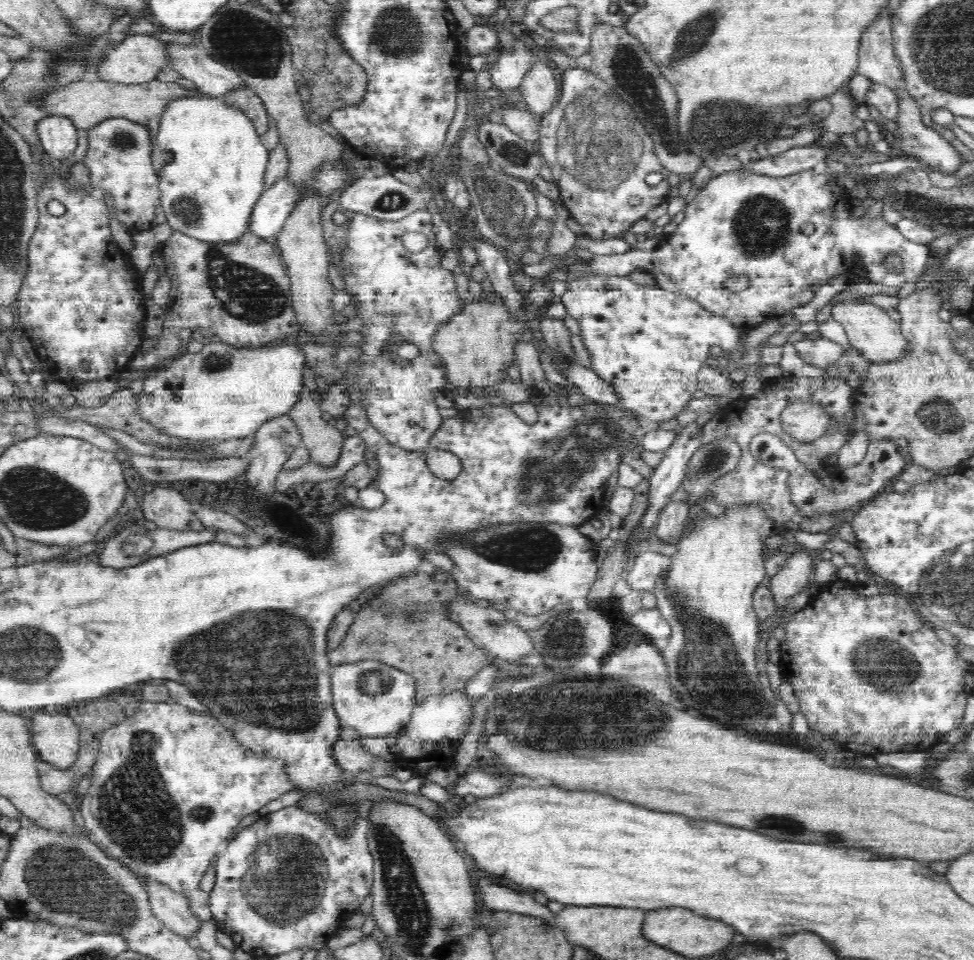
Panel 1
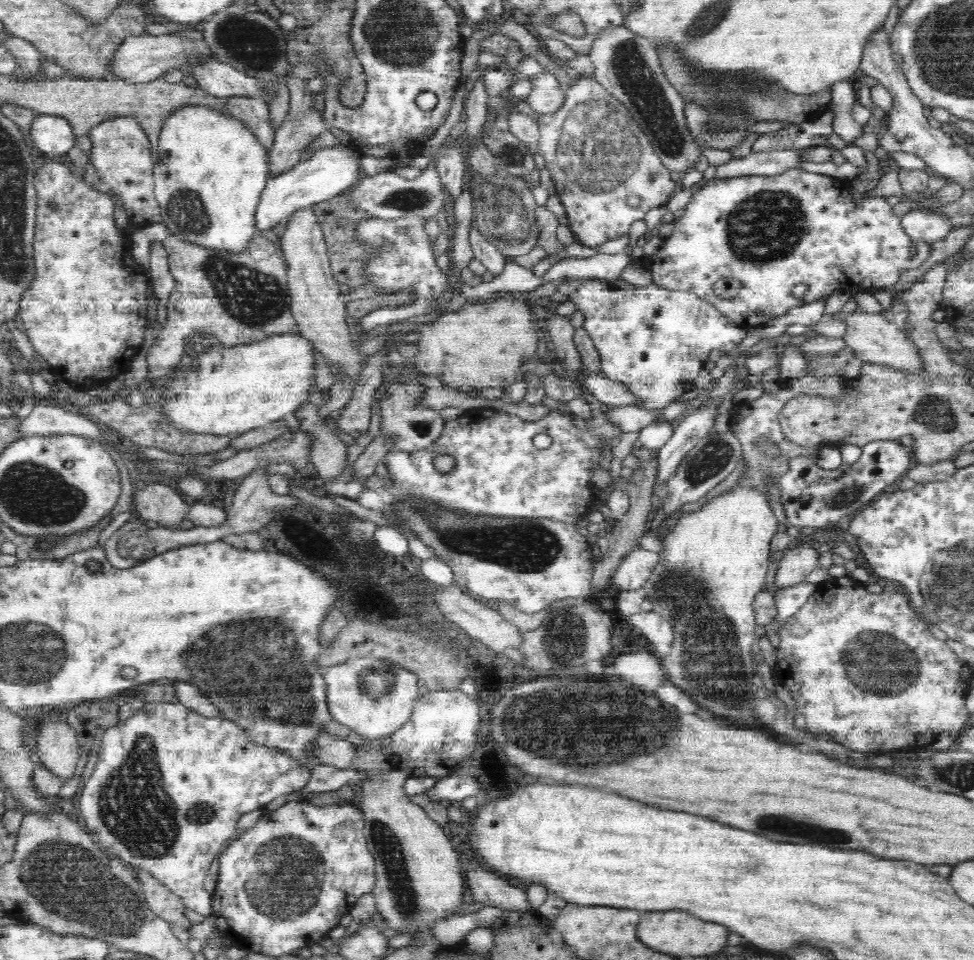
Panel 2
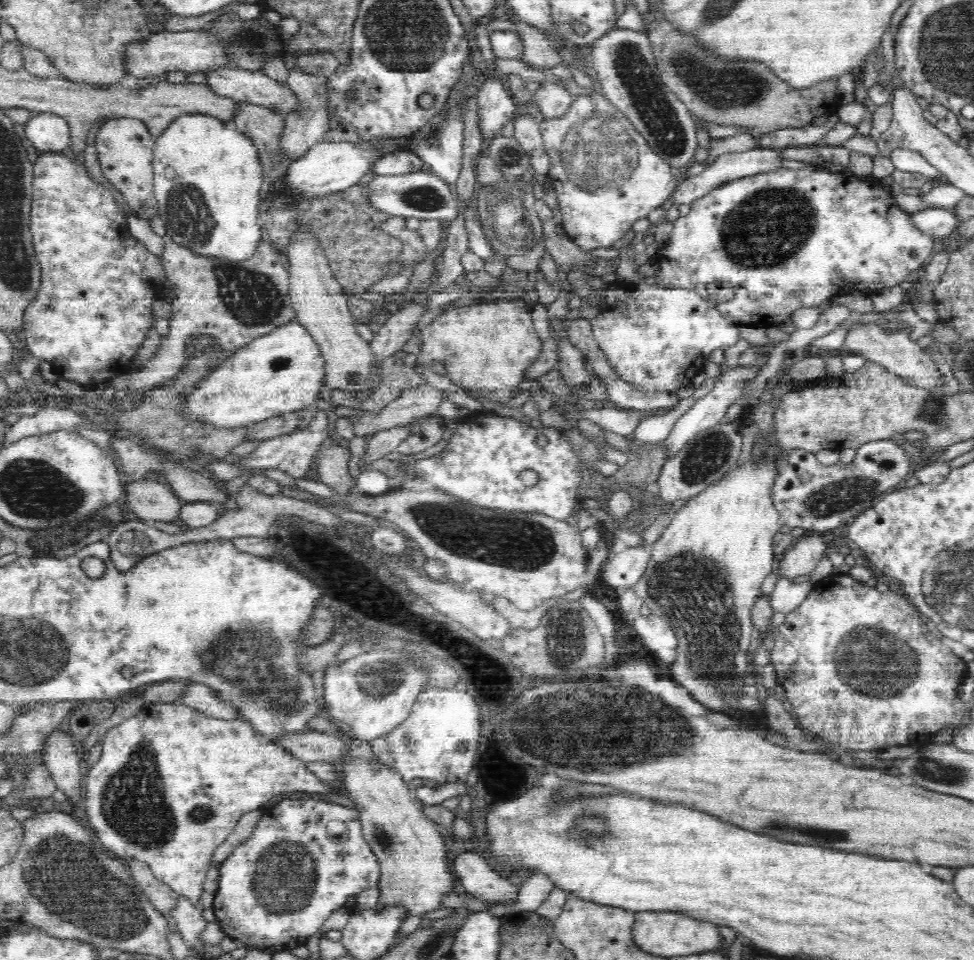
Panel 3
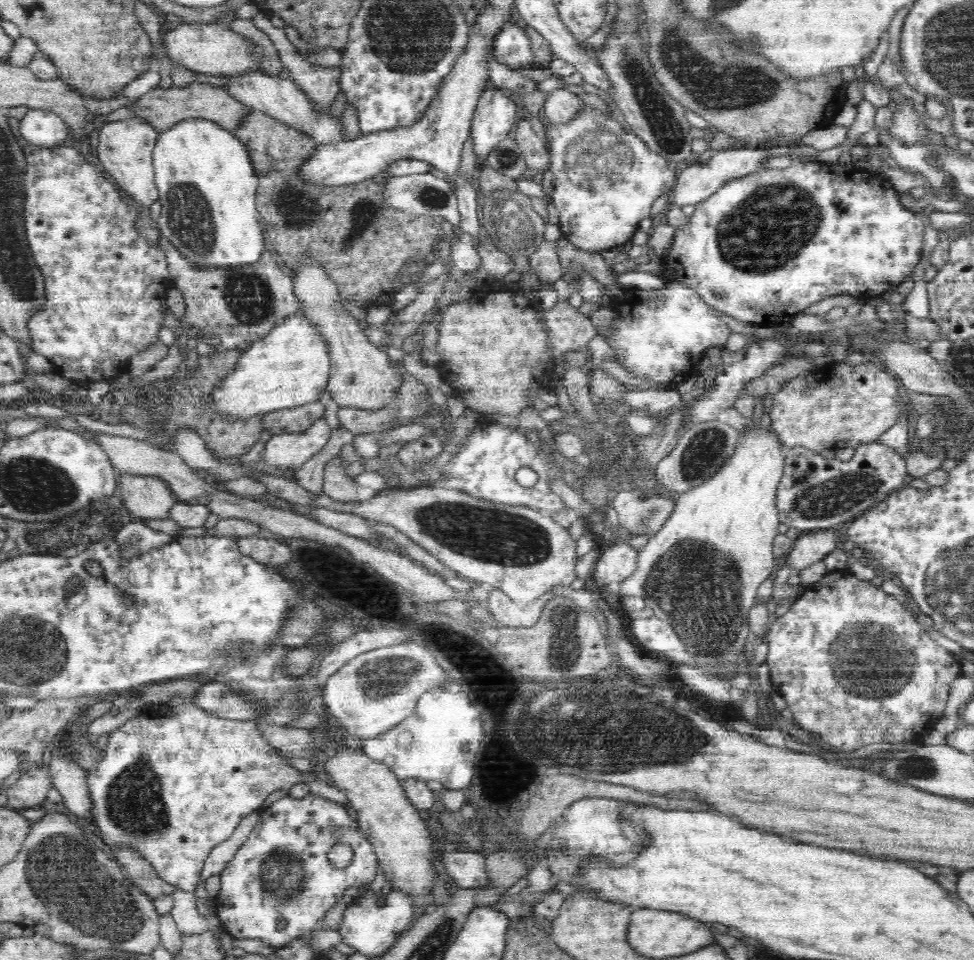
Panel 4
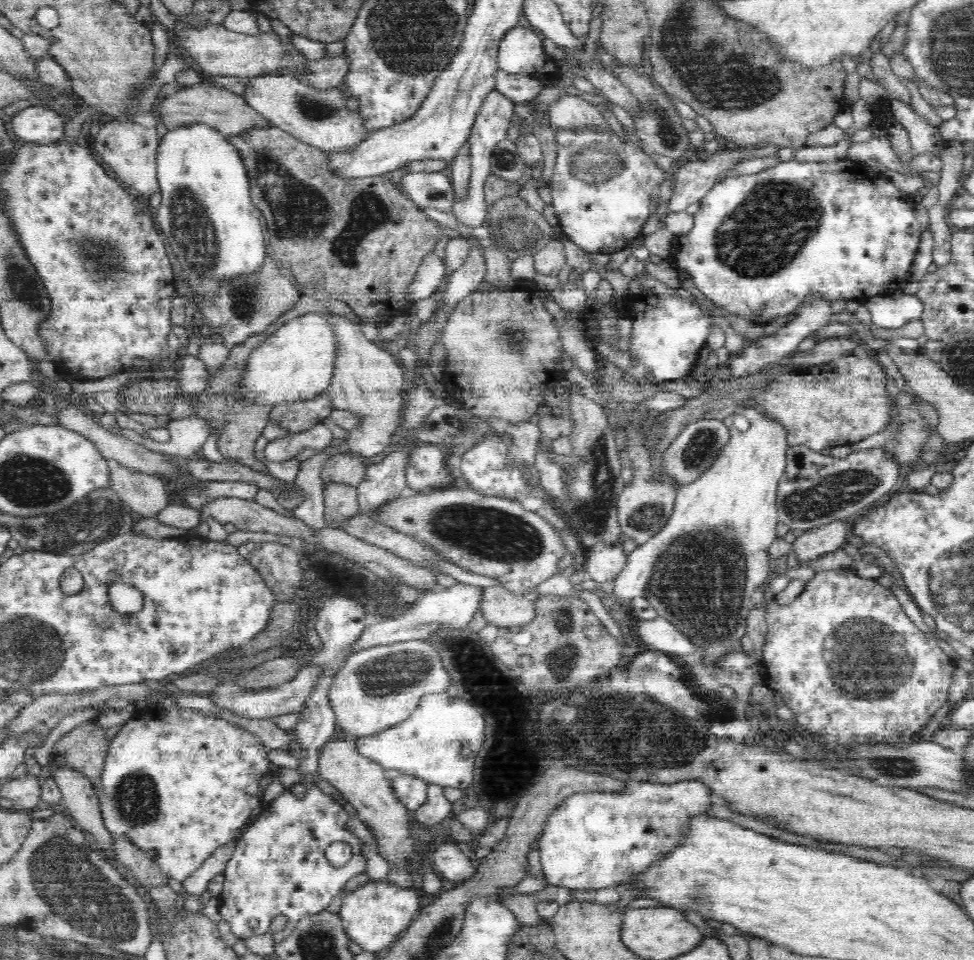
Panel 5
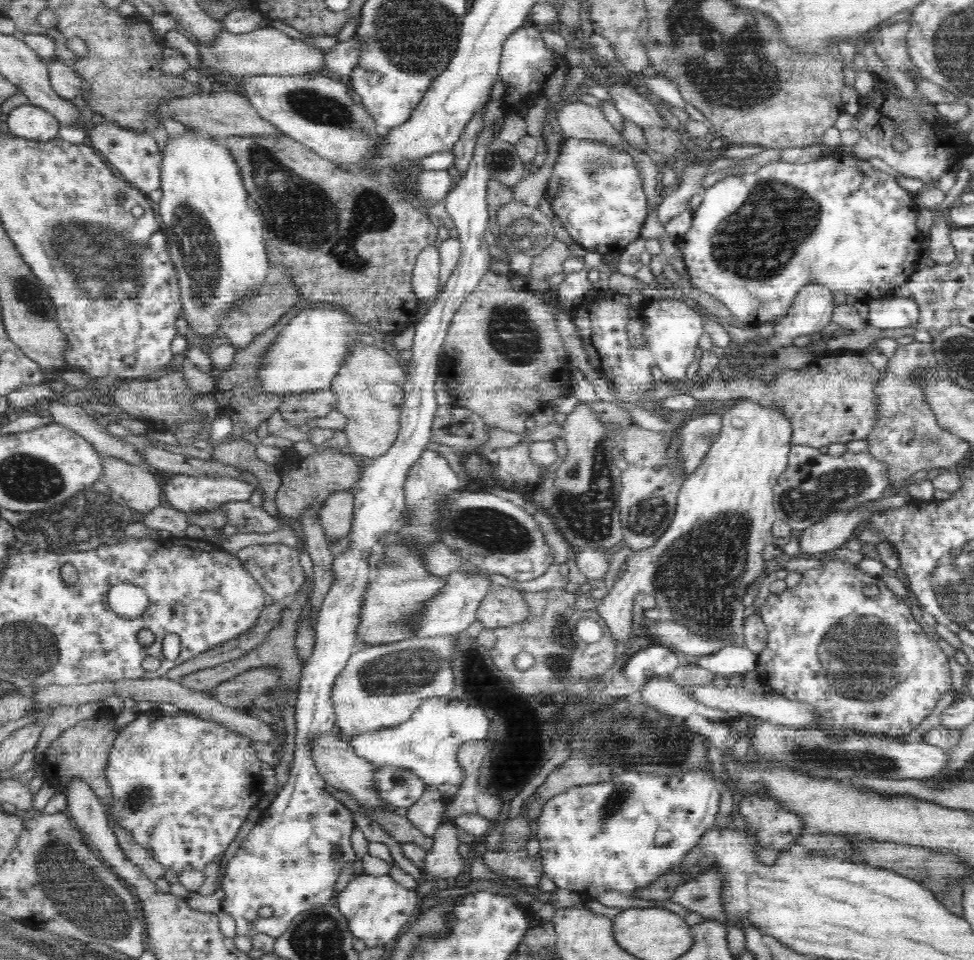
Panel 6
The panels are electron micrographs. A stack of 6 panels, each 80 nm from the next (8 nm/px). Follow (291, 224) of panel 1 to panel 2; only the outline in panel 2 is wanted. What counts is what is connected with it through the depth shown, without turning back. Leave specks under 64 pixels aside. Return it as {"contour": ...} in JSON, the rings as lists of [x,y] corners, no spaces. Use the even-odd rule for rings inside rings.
{"contour":[[[307,206],[291,215],[286,234],[280,239],[280,249],[287,263],[287,284],[291,299],[291,312],[298,325],[298,333],[309,339],[313,348],[320,350],[334,370],[346,370],[348,378],[358,380],[364,356],[356,352],[352,336],[344,318],[348,317],[346,302],[340,294],[340,286],[332,276],[328,245],[314,216],[315,208]]]}

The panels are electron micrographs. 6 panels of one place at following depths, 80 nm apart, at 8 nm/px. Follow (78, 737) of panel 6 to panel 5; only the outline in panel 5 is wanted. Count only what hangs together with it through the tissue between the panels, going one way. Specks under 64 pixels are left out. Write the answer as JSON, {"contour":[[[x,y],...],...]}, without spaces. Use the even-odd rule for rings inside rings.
{"contour":[[[96,722],[80,724],[56,742],[51,755],[52,768],[71,768],[90,780],[94,789],[102,791],[102,769],[110,742]]]}

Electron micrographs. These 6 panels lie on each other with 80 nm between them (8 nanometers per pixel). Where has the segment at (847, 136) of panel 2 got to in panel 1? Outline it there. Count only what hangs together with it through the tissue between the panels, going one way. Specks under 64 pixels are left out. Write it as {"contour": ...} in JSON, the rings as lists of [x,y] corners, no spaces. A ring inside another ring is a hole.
{"contour":[[[846,86],[838,88],[834,94],[831,94],[828,101],[832,105],[832,112],[824,119],[816,123],[817,128],[835,133],[854,133],[864,127],[864,121],[860,120],[855,114],[854,109],[857,104],[851,99]]]}

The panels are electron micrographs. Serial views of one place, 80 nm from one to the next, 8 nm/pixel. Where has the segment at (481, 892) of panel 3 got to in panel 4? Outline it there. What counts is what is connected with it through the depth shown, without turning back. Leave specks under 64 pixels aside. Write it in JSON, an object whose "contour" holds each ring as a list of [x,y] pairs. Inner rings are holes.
{"contour":[[[471,850],[442,854],[440,859],[446,868],[448,876],[454,879],[460,888],[486,888],[485,856]]]}

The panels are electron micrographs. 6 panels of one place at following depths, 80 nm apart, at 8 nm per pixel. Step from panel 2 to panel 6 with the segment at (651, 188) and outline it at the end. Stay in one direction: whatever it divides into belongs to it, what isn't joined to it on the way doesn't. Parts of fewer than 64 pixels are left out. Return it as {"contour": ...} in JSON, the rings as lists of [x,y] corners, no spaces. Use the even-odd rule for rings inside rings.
{"contour":[[[563,138],[558,150],[546,190],[553,214],[583,249],[600,255],[621,254],[628,244],[641,237],[640,230],[647,215],[644,178],[636,162],[627,151],[622,153],[622,149],[615,149],[604,141]]]}

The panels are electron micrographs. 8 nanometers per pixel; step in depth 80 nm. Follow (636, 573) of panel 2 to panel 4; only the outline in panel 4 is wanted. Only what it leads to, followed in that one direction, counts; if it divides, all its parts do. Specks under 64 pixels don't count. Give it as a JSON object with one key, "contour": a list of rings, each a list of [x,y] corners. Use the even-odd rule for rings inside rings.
{"contour":[[[607,543],[599,546],[601,557],[595,564],[592,576],[602,586],[615,589],[634,574],[635,563],[638,560],[638,550],[630,543]]]}

